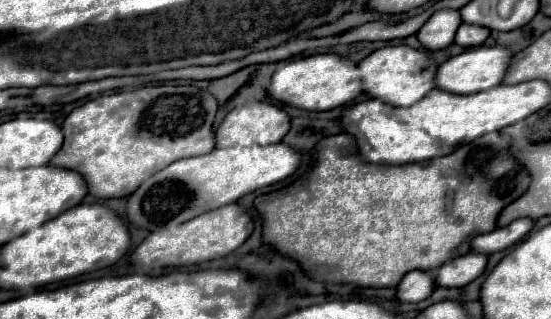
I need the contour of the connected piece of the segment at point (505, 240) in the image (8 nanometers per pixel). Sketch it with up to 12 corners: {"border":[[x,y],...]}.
{"border":[[517,219],[507,227],[477,235],[471,251],[491,255],[523,239],[531,219]]}

